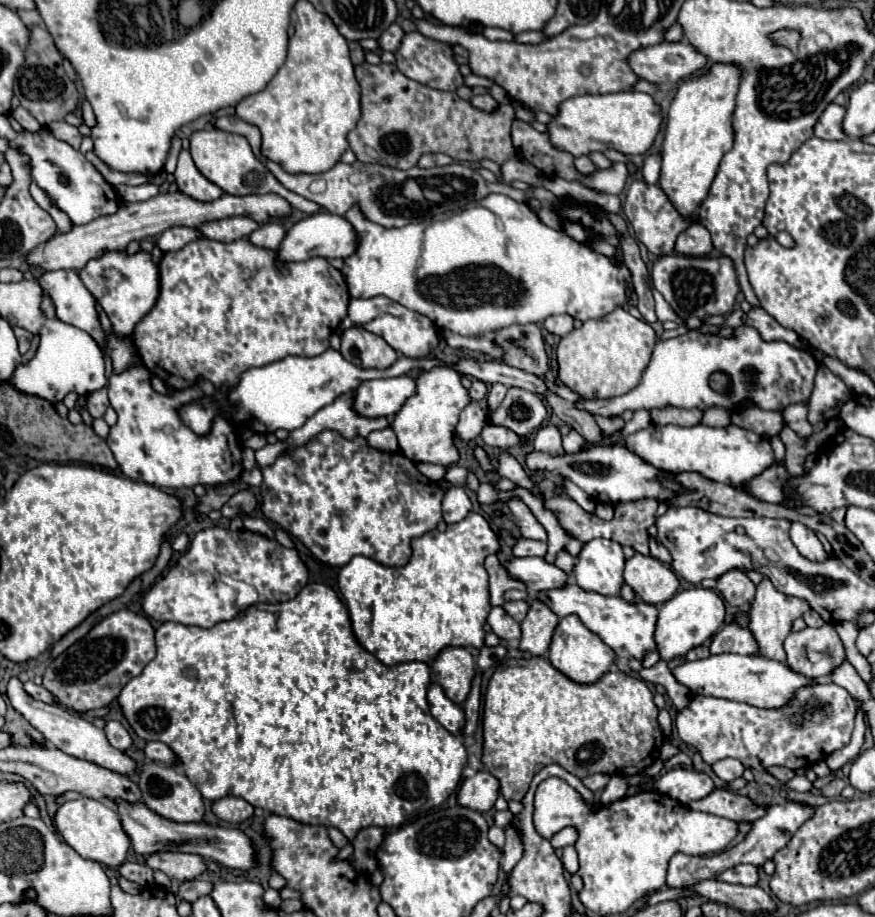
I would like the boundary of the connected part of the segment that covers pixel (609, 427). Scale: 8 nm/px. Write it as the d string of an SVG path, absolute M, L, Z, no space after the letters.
M596 417L596 421L598 421L598 425L610 435L610 433L618 433L618 431L622 431L624 429L624 419L622 417L612 417L612 419L606 419L606 417Z

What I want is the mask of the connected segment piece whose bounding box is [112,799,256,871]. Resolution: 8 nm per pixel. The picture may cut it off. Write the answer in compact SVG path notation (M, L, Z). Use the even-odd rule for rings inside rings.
M114 799L112 803L120 817L122 829L126 831L126 835L132 843L134 853L138 853L142 857L148 857L158 851L182 851L182 853L196 853L204 859L214 859L230 869L248 871L248 869L256 867L256 849L252 845L252 839L240 829L226 829L220 825L206 825L206 823L174 823L174 821L164 819L158 813L150 811L142 801L128 803L122 799Z

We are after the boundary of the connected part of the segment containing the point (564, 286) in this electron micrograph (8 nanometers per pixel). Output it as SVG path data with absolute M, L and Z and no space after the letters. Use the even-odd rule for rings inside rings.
M488 195L474 207L462 213L446 213L430 227L406 225L402 229L386 229L364 219L360 209L352 207L346 219L358 235L358 249L344 259L342 275L352 297L386 295L392 301L426 315L438 329L458 335L476 337L508 325L542 323L550 315L566 313L574 319L598 319L628 303L626 287L630 281L628 267L622 261L612 261L568 237L564 231L546 227L536 213L506 195Z

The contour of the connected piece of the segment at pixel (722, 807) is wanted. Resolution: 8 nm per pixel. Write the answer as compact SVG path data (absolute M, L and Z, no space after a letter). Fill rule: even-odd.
M716 789L708 797L688 803L688 807L718 815L718 817L726 817L726 819L732 819L738 823L740 821L756 821L766 811L764 807L754 807L748 797L734 795L734 793L724 791L724 789Z

